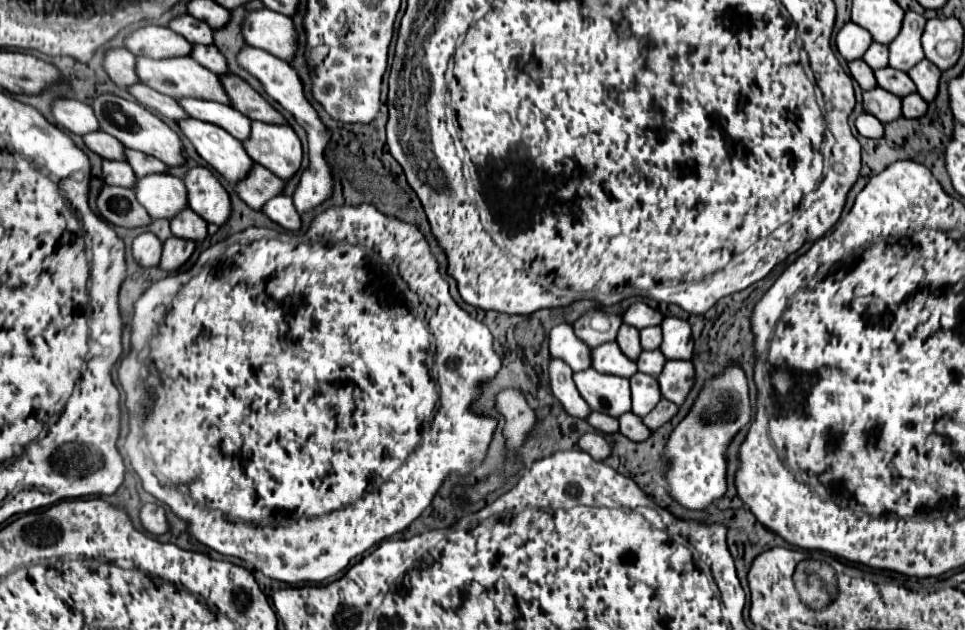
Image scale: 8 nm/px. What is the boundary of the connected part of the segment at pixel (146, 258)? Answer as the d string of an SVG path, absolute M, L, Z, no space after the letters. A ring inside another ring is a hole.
M146 231L140 233L134 241L132 241L132 255L134 259L142 265L142 267L154 267L160 263L160 255L162 255L162 241Z

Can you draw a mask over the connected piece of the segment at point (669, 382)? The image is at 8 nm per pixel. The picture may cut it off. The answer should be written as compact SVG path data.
M666 361L662 373L658 375L662 397L682 405L688 391L694 385L694 367L690 361Z

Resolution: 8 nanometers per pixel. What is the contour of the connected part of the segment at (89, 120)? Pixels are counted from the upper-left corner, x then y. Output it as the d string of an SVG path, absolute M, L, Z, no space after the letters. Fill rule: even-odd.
M56 97L52 101L52 117L60 127L70 133L86 135L90 131L98 131L98 121L90 105L80 103L78 99L70 97Z

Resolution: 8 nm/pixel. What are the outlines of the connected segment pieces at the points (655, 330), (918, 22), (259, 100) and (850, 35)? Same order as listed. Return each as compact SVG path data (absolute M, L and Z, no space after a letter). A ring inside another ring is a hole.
M646 327L640 331L640 343L644 349L658 349L662 343L662 333L660 327Z
M906 11L902 29L898 37L888 45L890 47L890 67L900 71L910 71L914 63L920 63L924 59L920 35L924 31L926 19L914 11Z
M222 75L220 83L230 99L230 107L246 115L248 119L258 119L264 123L286 123L284 117L272 109L262 95L258 95L246 81L236 75Z
M848 21L836 35L836 49L846 61L862 59L864 51L870 47L872 37L860 25Z

